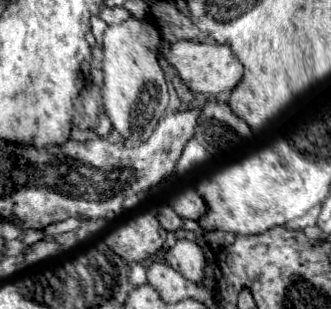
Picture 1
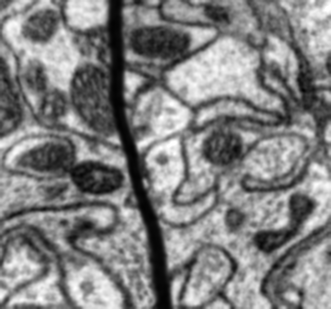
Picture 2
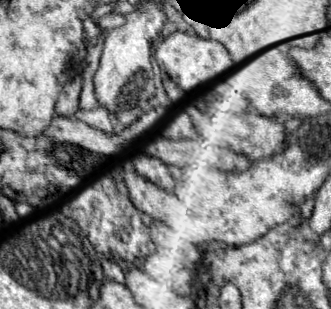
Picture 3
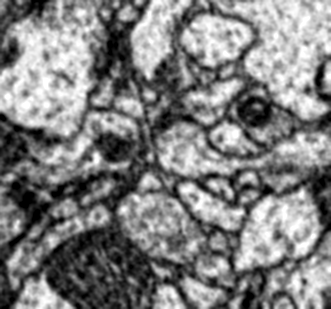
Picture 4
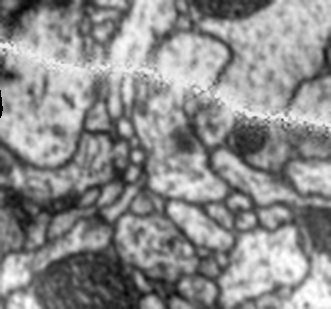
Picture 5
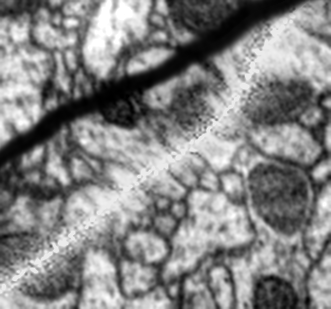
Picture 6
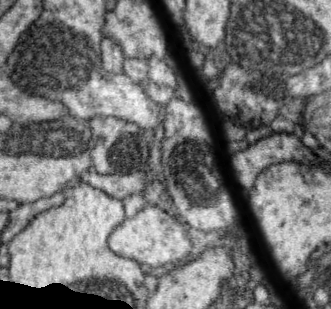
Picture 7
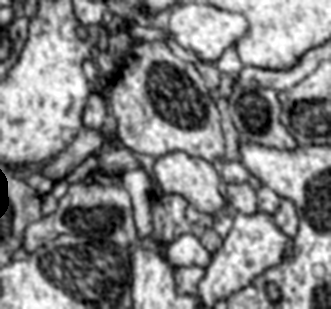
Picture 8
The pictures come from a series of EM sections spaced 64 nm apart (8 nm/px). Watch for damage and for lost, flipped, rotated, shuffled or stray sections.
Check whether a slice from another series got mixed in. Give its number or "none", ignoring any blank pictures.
2

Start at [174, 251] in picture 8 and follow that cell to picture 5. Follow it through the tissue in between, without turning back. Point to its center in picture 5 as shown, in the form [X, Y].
[201, 292]

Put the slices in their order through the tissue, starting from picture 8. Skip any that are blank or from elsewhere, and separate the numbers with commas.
8, 7, 6, 5, 4, 3, 1

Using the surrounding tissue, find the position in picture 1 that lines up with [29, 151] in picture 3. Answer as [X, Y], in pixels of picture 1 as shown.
[43, 180]

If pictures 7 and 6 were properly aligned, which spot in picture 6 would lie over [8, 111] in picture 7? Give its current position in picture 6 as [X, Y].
[309, 134]

